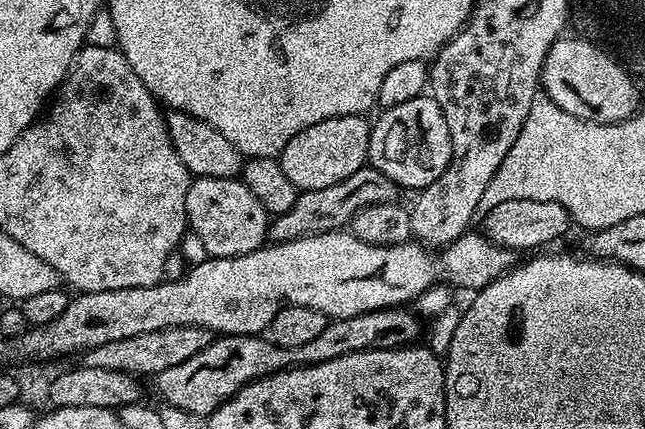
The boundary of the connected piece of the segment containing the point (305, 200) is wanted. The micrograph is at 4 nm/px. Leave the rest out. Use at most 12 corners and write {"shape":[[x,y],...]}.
{"shape":[[374,167],[300,192],[271,239],[335,232],[358,210],[391,204],[400,185]]}

